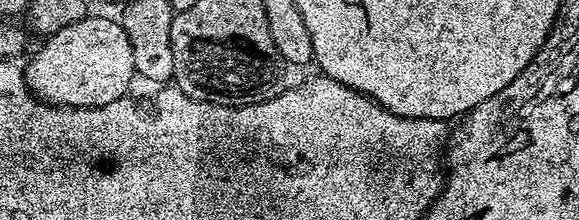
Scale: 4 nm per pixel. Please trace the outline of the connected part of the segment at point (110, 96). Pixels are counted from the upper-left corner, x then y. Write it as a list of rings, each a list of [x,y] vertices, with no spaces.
[[[89,16],[74,24],[66,24],[58,32],[47,35],[36,50],[36,55],[23,67],[28,89],[49,106],[105,106],[129,93],[128,85],[137,77],[134,52],[123,25],[112,18]]]

